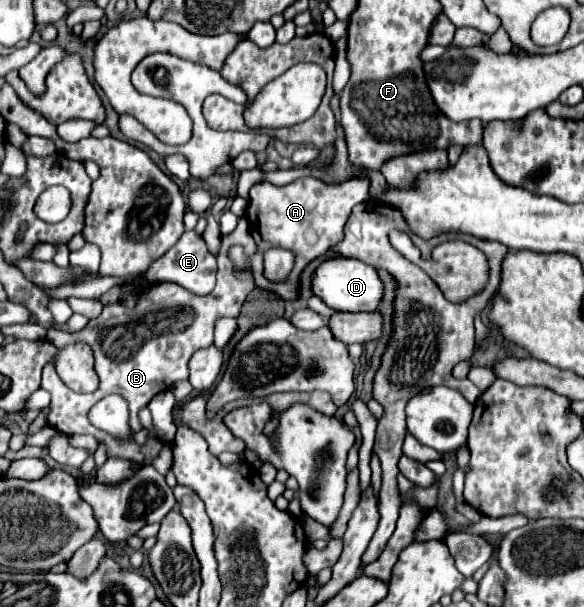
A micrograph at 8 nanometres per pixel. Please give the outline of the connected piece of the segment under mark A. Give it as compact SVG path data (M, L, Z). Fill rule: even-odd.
M312 176L298 178L290 182L288 186L274 186L264 180L250 188L250 204L246 214L250 222L254 224L254 240L258 246L258 258L270 248L286 248L294 254L294 268L290 276L284 282L278 282L276 286L272 286L276 294L280 294L282 298L296 296L298 276L302 268L344 238L342 228L352 208L370 198L368 190L370 190L370 178L352 178L348 182L330 186ZM256 188L266 188L266 192L262 190L262 196L258 198Z

